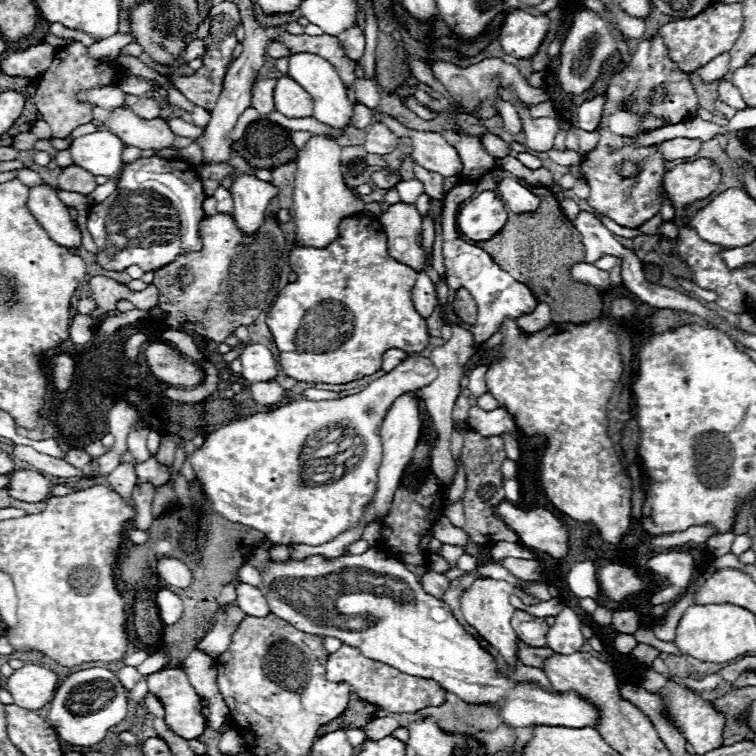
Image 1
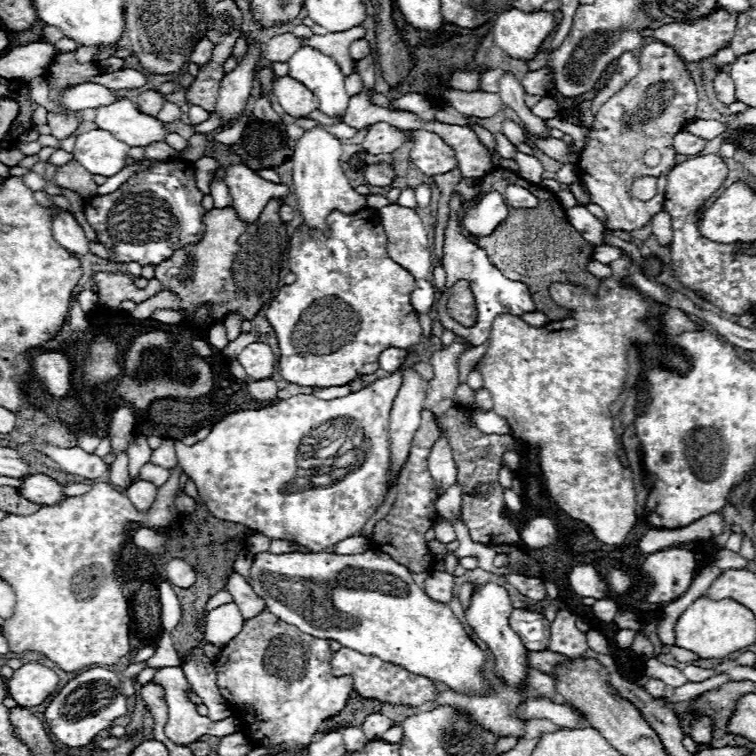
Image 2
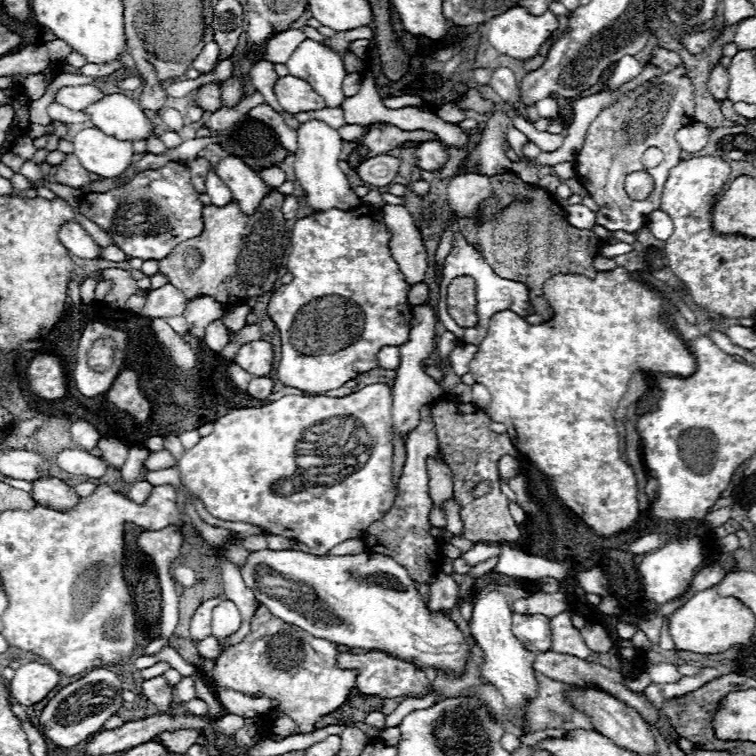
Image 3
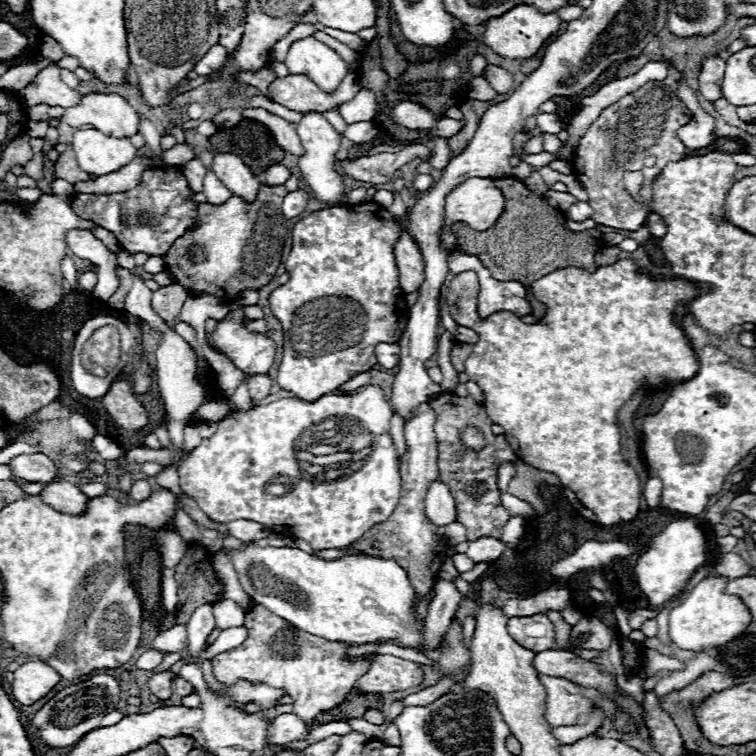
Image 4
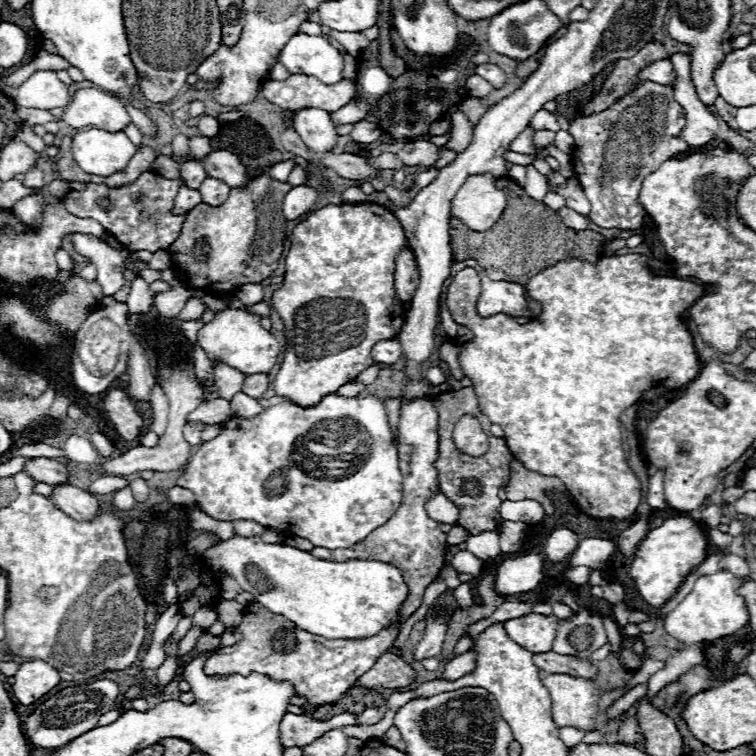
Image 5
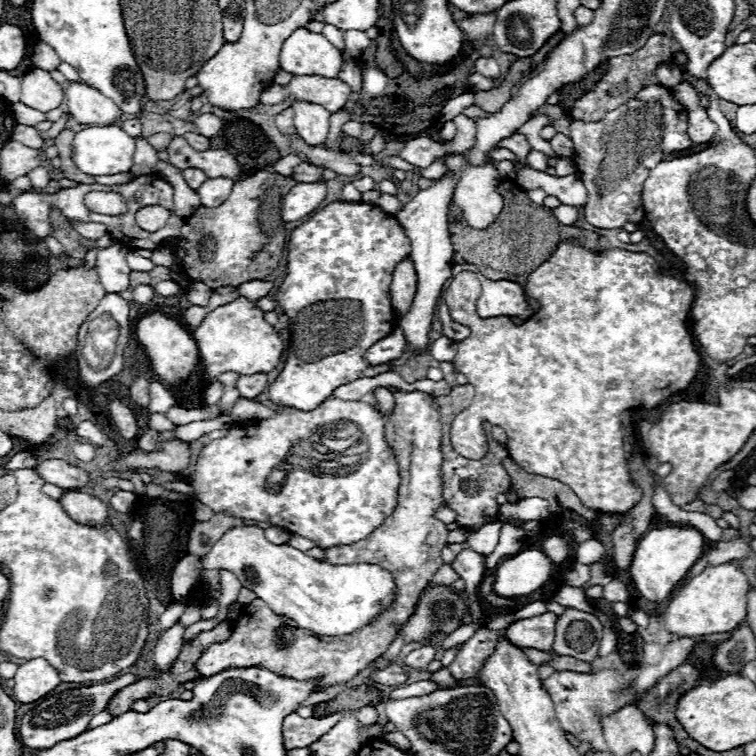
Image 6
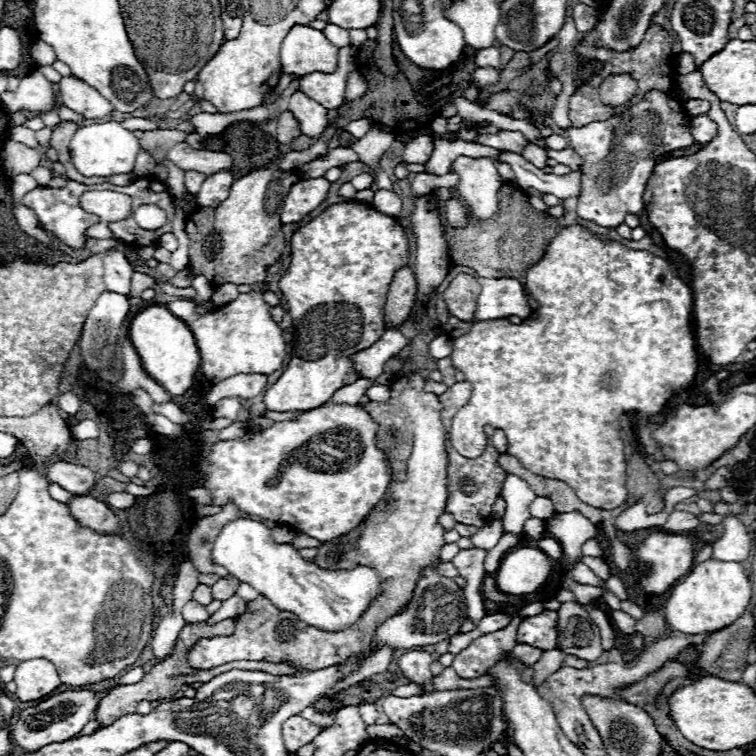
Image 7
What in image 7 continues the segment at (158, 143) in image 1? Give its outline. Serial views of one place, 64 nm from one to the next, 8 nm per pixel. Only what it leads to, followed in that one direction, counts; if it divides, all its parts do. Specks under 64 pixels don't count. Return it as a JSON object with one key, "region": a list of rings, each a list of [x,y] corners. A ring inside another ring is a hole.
{"region":[[[62,76],[58,88],[60,88],[60,102],[72,112],[86,116],[88,120],[104,118],[112,110],[112,104],[106,98],[102,98],[98,90],[88,86],[84,80],[78,80],[74,76],[72,78]]]}

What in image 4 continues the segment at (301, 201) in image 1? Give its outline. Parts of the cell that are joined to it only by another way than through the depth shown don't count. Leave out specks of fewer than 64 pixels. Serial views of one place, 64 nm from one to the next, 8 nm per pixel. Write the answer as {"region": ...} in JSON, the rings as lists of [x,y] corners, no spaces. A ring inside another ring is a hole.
{"region":[[[306,112],[302,120],[296,124],[296,132],[302,140],[302,146],[306,148],[306,156],[300,156],[298,170],[300,170],[302,180],[308,182],[312,196],[328,204],[346,204],[346,192],[342,186],[342,178],[334,170],[336,152],[340,148],[340,134],[332,128],[332,124],[320,112]]]}

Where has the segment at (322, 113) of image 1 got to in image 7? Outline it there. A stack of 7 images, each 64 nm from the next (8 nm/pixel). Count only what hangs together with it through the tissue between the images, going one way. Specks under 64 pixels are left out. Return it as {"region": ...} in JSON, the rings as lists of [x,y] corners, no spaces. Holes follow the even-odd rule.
{"region":[[[294,26],[282,42],[280,62],[284,74],[304,76],[312,72],[334,72],[338,48],[328,42],[322,30]]]}

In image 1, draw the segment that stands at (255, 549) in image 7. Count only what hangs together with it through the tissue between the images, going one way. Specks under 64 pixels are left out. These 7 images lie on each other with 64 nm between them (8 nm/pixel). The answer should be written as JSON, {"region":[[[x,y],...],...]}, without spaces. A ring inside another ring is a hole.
{"region":[[[370,548],[358,556],[308,556],[304,560],[286,560],[286,562],[266,562],[262,570],[262,584],[258,590],[264,594],[270,612],[294,628],[316,634],[338,638],[342,644],[358,648],[366,658],[380,660],[406,672],[410,676],[422,676],[436,680],[442,688],[456,694],[464,702],[498,702],[502,704],[502,718],[510,726],[528,726],[528,724],[546,724],[546,726],[566,726],[566,728],[586,728],[594,726],[598,712],[590,702],[580,698],[576,692],[568,694],[552,694],[542,690],[540,686],[516,686],[510,678],[504,678],[496,672],[494,658],[472,638],[462,624],[454,618],[450,606],[430,594],[426,594],[418,582],[418,578],[392,554]]]}

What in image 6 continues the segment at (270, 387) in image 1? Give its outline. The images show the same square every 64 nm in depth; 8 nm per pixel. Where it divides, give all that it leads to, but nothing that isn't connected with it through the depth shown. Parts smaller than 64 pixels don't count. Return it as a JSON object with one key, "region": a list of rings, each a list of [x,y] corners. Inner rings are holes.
{"region":[[[252,374],[252,376],[240,376],[236,380],[236,390],[240,392],[242,398],[256,398],[268,388],[266,384],[266,374]]]}

